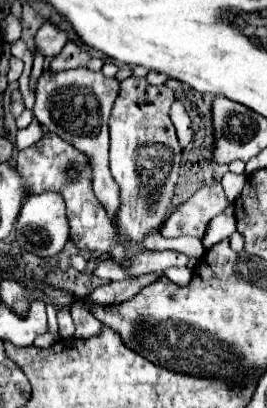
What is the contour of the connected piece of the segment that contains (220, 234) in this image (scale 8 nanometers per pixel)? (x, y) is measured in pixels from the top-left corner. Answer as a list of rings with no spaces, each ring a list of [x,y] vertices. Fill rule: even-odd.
[[[226,208],[220,216],[216,216],[206,230],[206,236],[202,240],[204,248],[210,248],[214,242],[220,242],[226,238],[226,234],[234,234],[236,232],[236,222],[234,222],[234,208]]]

